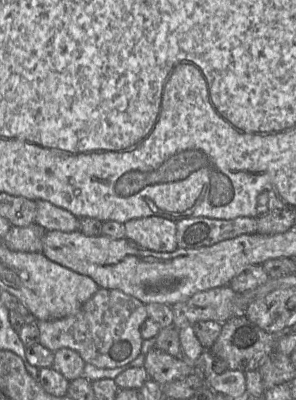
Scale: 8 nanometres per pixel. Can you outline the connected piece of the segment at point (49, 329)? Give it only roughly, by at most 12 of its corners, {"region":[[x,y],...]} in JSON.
{"region":[[99,288],[74,315],[37,321],[40,344],[99,368],[133,361],[146,305]]}

